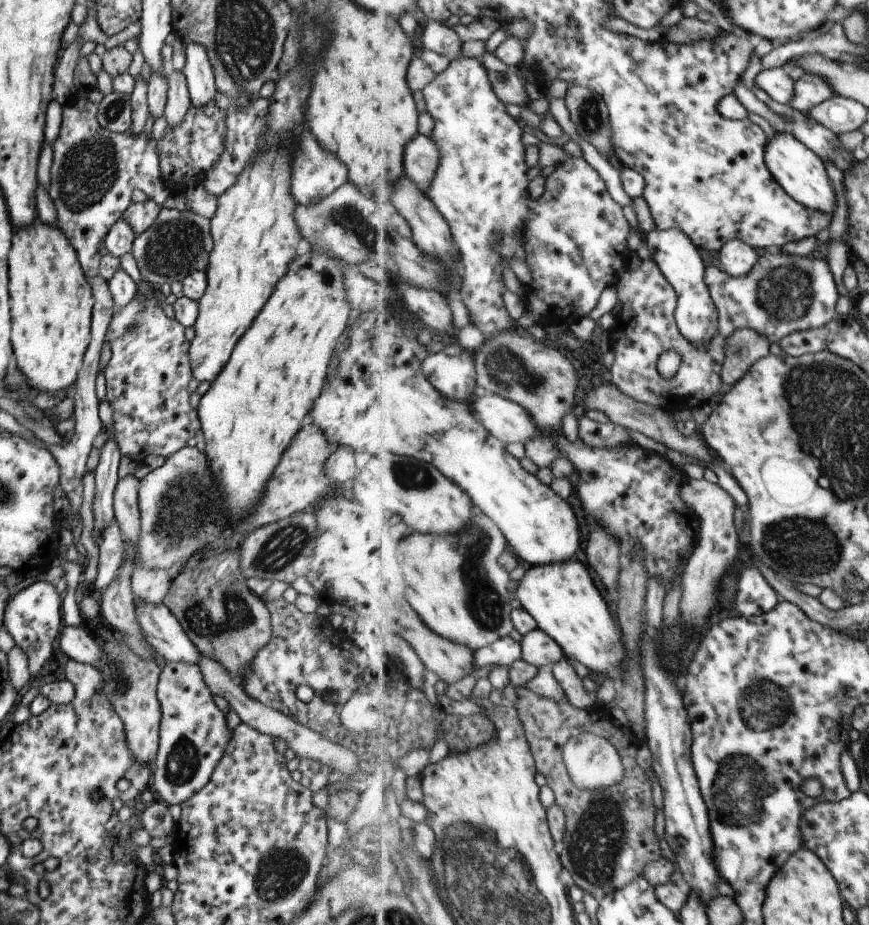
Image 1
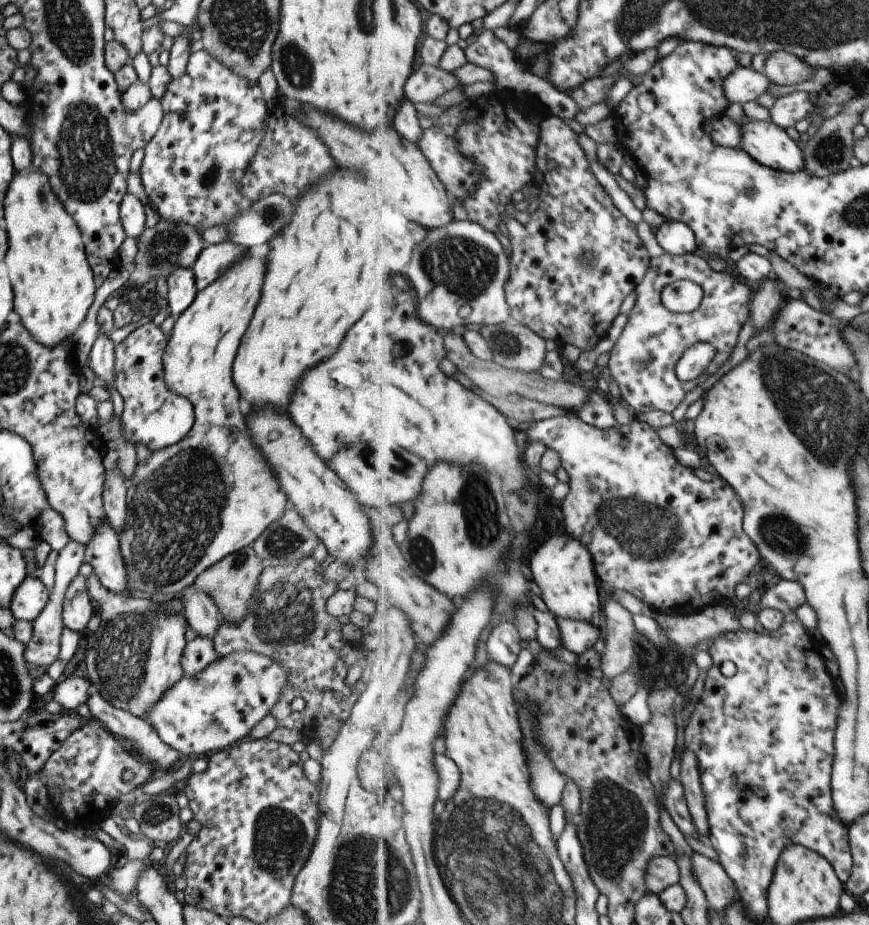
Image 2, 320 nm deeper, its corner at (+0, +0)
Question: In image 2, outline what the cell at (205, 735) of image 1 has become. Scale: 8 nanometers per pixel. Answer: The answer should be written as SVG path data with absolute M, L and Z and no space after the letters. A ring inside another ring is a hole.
M195 637L191 642L186 642L180 658L182 674L193 676L202 668L218 657L212 647L212 640L209 637Z

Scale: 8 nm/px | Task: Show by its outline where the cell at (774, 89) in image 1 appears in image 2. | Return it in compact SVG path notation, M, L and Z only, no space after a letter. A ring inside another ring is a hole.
M740 66L725 79L725 96L730 103L736 102L743 106L765 94L769 84L771 84L770 78L764 72L760 73L751 67Z

